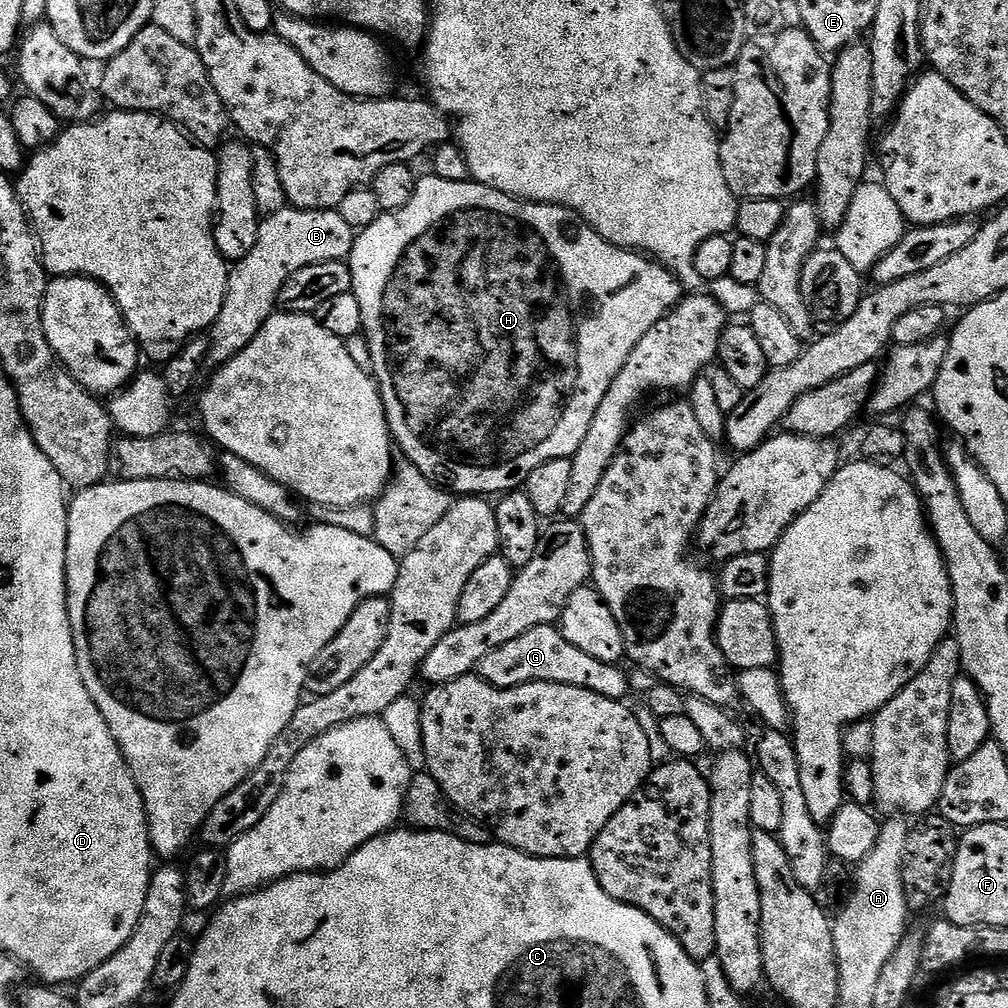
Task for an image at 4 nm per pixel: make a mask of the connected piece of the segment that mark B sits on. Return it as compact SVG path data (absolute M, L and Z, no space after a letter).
M291 206L278 210L278 214L270 214L260 221L258 238L254 242L254 250L246 254L246 258L235 261L228 273L228 289L226 298L222 302L222 310L218 318L212 323L210 339L208 342L207 363L219 366L230 358L237 356L242 349L250 346L250 342L262 330L264 323L277 311L280 291L290 278L298 270L306 266L314 266L331 260L347 261L352 254L352 243L356 241L357 233L341 218L339 211L306 210L305 208L293 208Z

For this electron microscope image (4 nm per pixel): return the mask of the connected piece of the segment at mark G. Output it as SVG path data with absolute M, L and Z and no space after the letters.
M547 624L526 630L526 634L521 634L511 642L506 642L506 646L498 646L498 650L486 654L486 658L482 658L478 674L495 688L513 688L530 682L554 682L578 686L602 698L623 701L628 692L628 676L622 669L620 664L598 662L598 658L577 650L572 643L566 642L566 638L562 638L559 627Z

